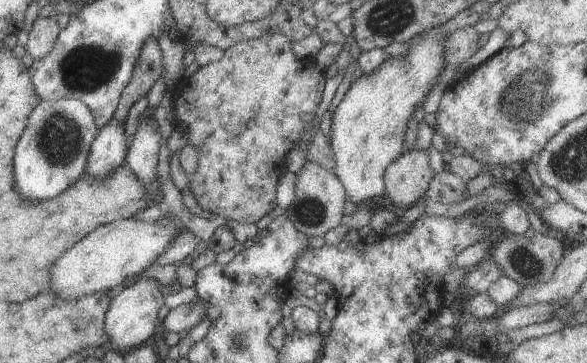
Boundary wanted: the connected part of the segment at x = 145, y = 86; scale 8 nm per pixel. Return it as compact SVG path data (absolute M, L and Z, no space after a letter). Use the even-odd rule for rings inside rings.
M150 37L140 49L140 57L132 71L130 83L122 91L118 108L113 116L118 123L126 122L132 105L149 93L163 72L163 52L159 40Z

